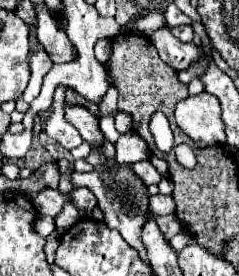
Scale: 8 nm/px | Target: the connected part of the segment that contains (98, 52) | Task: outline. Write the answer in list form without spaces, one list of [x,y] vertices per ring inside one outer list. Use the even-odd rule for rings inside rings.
[[[99,39],[95,43],[95,57],[97,57],[97,61],[107,63],[109,55],[111,55],[111,39]]]

